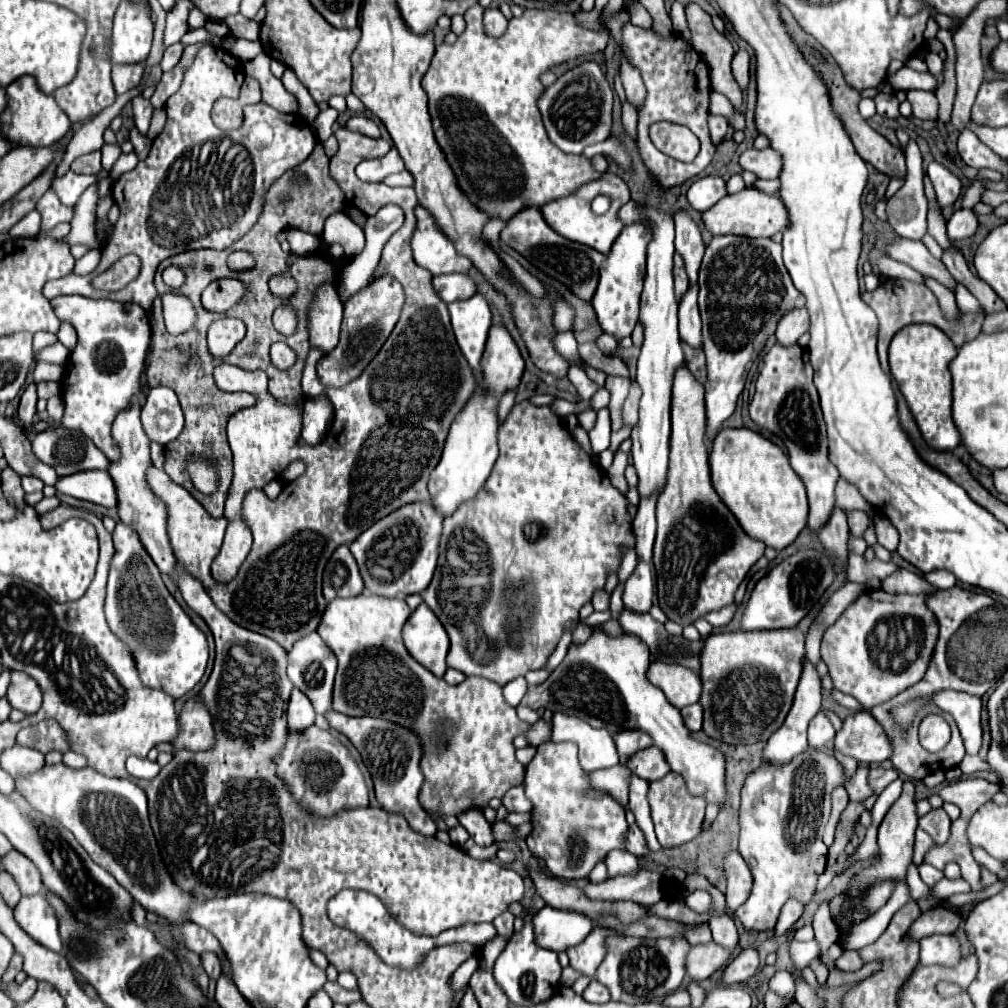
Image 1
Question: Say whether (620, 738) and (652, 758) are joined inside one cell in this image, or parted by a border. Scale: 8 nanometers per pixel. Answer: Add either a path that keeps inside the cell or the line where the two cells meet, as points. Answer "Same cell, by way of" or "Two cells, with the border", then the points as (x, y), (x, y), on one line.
Two cells, with the border (628, 768), (628, 762), (632, 760), (633, 755), (636, 755), (643, 749), (648, 749), (649, 747), (653, 746)

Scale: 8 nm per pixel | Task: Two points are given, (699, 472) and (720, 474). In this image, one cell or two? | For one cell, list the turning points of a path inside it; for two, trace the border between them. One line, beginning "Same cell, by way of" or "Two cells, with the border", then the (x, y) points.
Two cells, with the border (711, 447), (709, 465), (711, 468), (711, 481), (715, 491), (717, 491), (725, 505), (733, 512), (745, 533), (748, 533), (749, 537), (763, 542)

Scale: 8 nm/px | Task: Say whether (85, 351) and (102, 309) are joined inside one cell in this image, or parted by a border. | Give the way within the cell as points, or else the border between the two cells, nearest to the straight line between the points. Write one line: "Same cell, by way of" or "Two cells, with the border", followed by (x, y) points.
Same cell, by way of (86, 352)

